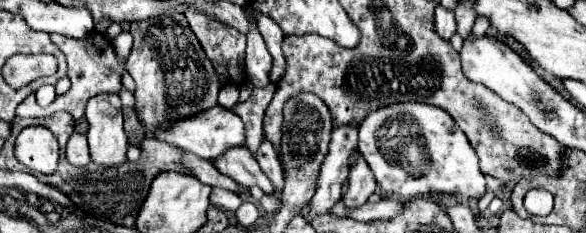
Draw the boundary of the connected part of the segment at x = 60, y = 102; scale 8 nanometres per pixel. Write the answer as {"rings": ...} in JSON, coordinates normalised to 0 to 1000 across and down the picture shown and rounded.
{"rings":[[[155,142],[145,167],[118,167],[111,150],[87,150],[90,185],[111,227],[114,245],[114,330],[121,339],[121,382],[94,416],[94,433],[84,459],[67,459],[60,433],[60,408],[49,408],[32,459],[29,502],[84,502],[97,476],[114,476],[125,494],[125,511],[138,511],[145,494],[145,442],[169,399],[203,399],[206,382],[206,313],[213,279],[200,253],[193,193],[169,142]]]}

